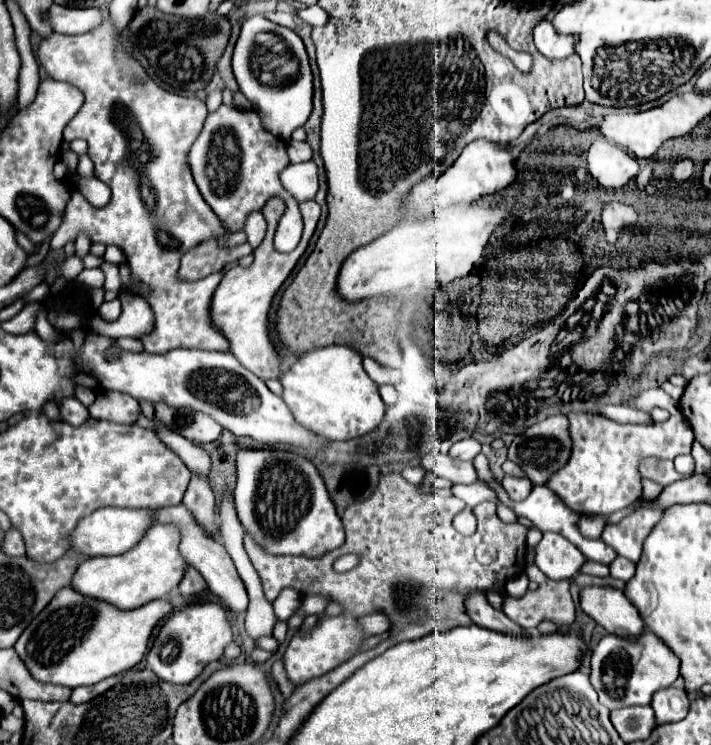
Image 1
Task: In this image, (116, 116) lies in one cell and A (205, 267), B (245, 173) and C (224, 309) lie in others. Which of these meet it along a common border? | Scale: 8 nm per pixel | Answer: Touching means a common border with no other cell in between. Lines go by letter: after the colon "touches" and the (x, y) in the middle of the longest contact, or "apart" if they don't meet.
A: touches (183, 255)
B: touches (196, 184)
C: touches (211, 315)

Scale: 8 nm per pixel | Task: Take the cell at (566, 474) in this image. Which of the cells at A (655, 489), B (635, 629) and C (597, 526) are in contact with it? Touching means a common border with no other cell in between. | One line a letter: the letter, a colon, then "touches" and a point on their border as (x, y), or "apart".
A: touches (640, 489)
B: apart
C: touches (594, 514)

